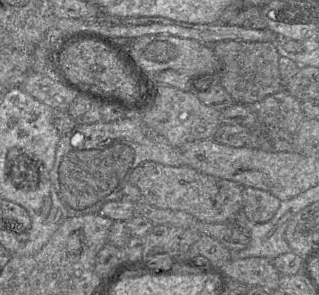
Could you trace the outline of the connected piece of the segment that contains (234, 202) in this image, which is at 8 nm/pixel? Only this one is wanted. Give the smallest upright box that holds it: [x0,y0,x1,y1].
[129,161,243,223]

